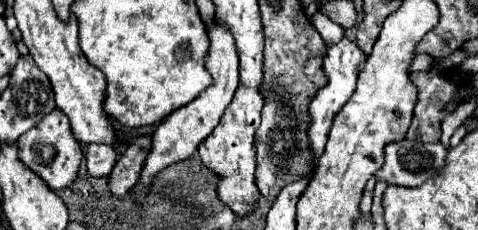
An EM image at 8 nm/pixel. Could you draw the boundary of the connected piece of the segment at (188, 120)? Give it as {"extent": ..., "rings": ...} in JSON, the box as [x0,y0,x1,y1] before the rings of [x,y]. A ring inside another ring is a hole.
{"extent":[131,20,239,200],"rings":[[[217,20],[207,28],[207,34],[209,34],[209,50],[207,50],[207,56],[205,56],[205,68],[207,72],[213,76],[213,84],[209,88],[205,88],[193,102],[177,108],[175,112],[171,112],[159,126],[157,126],[157,132],[153,136],[153,146],[149,150],[149,156],[147,156],[147,162],[145,162],[145,168],[141,172],[141,178],[139,182],[131,188],[133,192],[133,198],[139,200],[139,198],[147,198],[149,194],[149,184],[151,180],[155,178],[155,174],[159,170],[163,170],[165,166],[169,164],[175,164],[175,162],[181,162],[181,160],[187,160],[195,150],[197,146],[213,132],[213,128],[217,126],[217,120],[221,120],[221,114],[223,110],[229,106],[229,102],[233,100],[233,94],[235,94],[235,88],[239,84],[239,56],[237,56],[237,48],[235,48],[235,38],[233,34],[229,32],[229,28],[225,28],[223,24],[219,24]]]}

